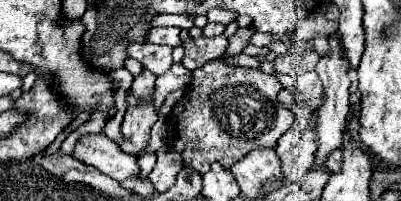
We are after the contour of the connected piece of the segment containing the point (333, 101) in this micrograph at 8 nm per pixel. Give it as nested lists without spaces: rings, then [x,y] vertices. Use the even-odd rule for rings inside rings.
[[[338,33],[334,37],[328,39],[330,43],[330,53],[326,57],[322,57],[316,65],[316,73],[320,75],[322,83],[324,83],[324,101],[322,105],[314,111],[316,113],[316,127],[314,127],[314,133],[318,137],[318,149],[314,153],[316,161],[314,161],[313,167],[322,169],[322,171],[328,171],[326,167],[326,159],[332,151],[340,149],[342,147],[342,133],[344,133],[344,127],[346,127],[346,115],[350,111],[350,103],[348,103],[348,87],[350,87],[350,81],[348,81],[348,63],[344,61],[344,57],[340,57],[340,41],[338,41]]]

